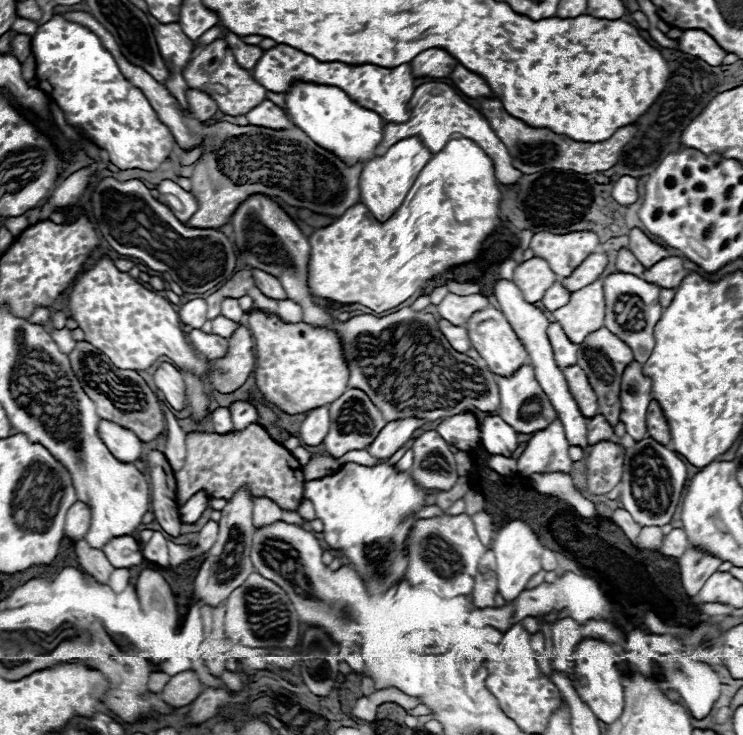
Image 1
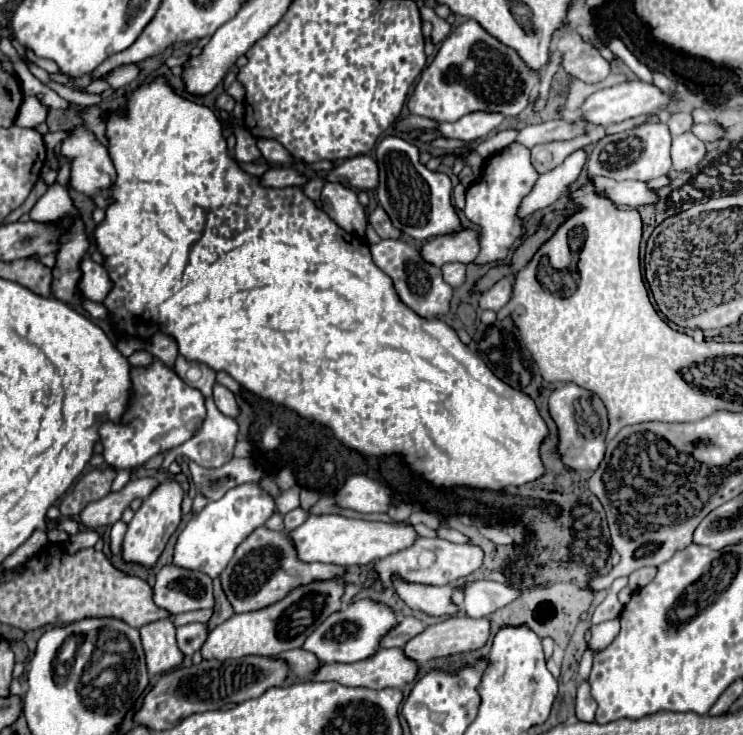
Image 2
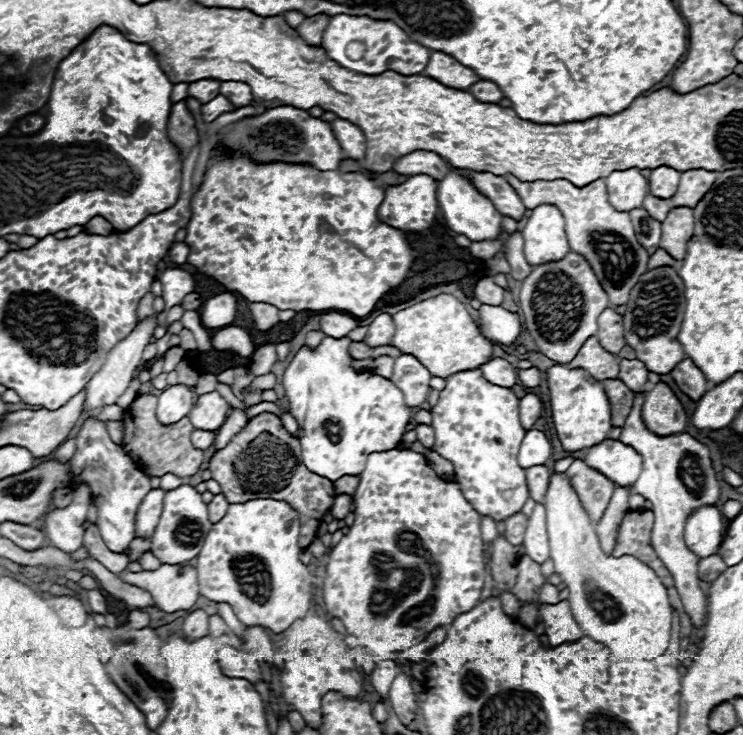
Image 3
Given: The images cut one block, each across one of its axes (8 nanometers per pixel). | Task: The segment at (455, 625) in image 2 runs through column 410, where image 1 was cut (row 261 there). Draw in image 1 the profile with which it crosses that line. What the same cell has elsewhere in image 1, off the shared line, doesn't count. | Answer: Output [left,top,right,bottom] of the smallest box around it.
[628,228,668,268]

